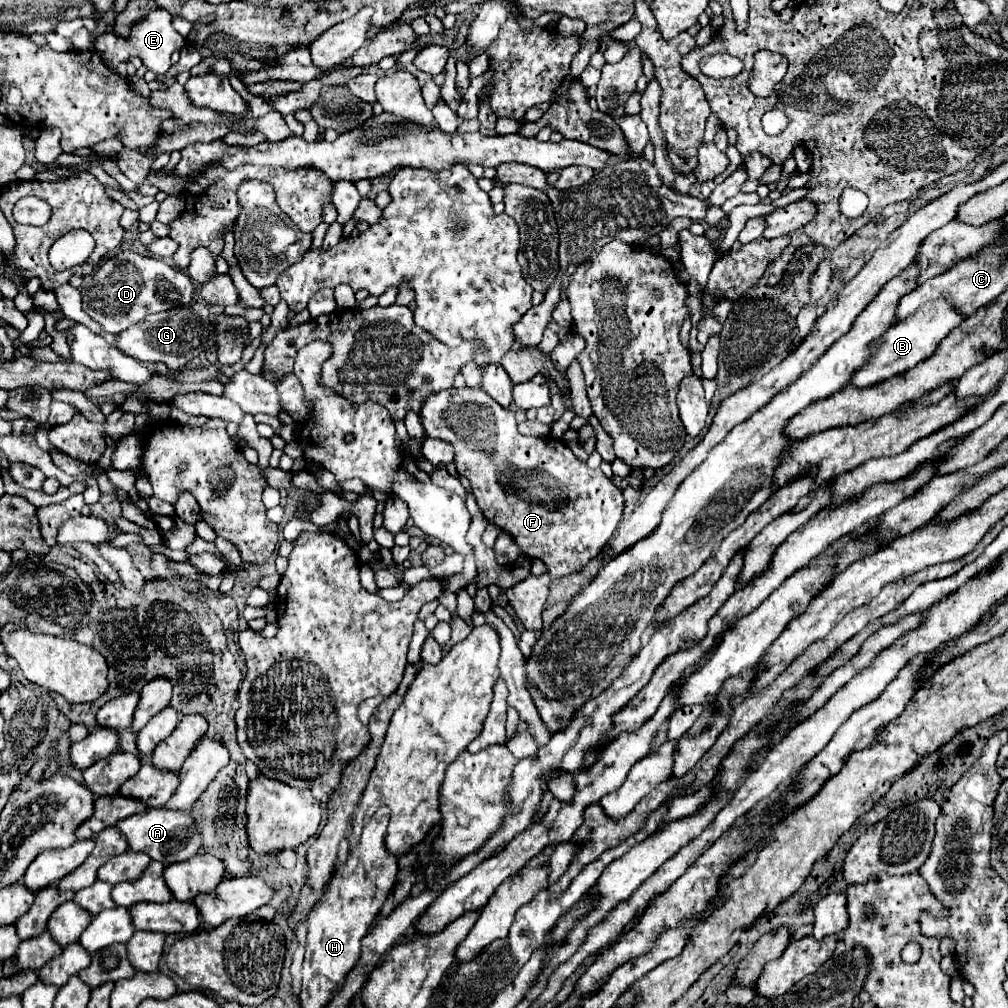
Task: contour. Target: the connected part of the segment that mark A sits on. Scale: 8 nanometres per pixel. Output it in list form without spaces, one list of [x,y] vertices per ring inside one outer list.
[[[147,808],[141,814],[121,820],[117,826],[127,838],[131,850],[145,852],[151,856],[151,860],[159,860],[165,866],[193,858],[203,846],[203,836],[197,830],[195,820],[189,812],[175,812],[169,808]]]

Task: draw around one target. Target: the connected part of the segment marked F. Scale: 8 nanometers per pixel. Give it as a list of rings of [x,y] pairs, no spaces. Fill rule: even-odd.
[[[465,386],[433,392],[427,396],[419,418],[429,438],[441,438],[455,446],[455,466],[459,474],[471,482],[471,490],[483,516],[511,534],[527,558],[543,560],[551,578],[571,576],[583,570],[613,536],[625,504],[621,490],[603,472],[591,472],[585,462],[577,460],[563,440],[519,434],[515,414],[501,408],[491,396],[485,396],[481,388]],[[557,480],[565,486],[565,494],[559,490]]]

